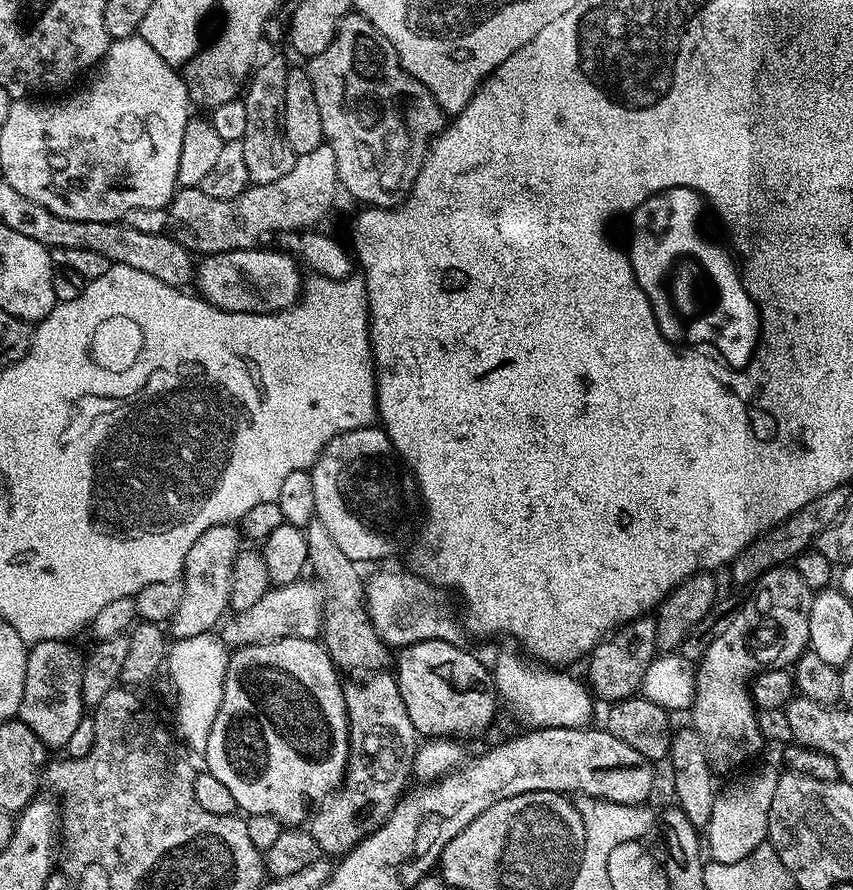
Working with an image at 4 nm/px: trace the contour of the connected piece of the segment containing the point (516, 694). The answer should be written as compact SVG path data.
M504 652L496 660L496 665L491 665L492 681L496 683L497 693L501 697L508 696L516 716L522 723L533 728L587 728L593 723L592 704L594 697L583 683L580 684L571 676L568 670L551 670L546 666L533 666L523 655L515 656L512 652Z

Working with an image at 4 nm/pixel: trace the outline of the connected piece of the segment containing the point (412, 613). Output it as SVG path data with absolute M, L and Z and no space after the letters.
M380 572L377 576L367 577L366 607L376 633L394 650L403 650L427 640L460 644L460 635L465 634L466 628L461 621L460 624L456 621L456 612L452 609L453 597L431 580L412 572Z

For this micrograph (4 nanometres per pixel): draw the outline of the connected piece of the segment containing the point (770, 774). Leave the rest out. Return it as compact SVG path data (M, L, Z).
M766 766L732 781L717 793L705 831L709 857L717 864L733 864L746 858L767 839L769 808L779 780L779 769Z

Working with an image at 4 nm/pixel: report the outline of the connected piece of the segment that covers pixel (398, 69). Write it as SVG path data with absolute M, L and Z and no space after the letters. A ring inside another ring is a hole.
M349 14L341 20L338 30L334 34L334 38L330 42L330 46L326 46L326 50L322 50L322 54L311 57L307 61L306 71L310 82L314 86L314 98L318 102L318 114L322 114L322 130L324 131L324 143L330 146L330 150L334 150L334 158L338 166L338 184L341 189L344 188L356 200L361 200L361 205L371 206L374 208L394 208L397 204L404 201L408 193L411 192L414 182L418 178L418 174L424 165L424 159L427 158L430 145L446 127L446 113L440 107L439 102L434 98L434 94L430 94L430 90L420 80L415 78L400 65L398 54L394 50L394 46L390 46L390 42L370 21L359 14Z

